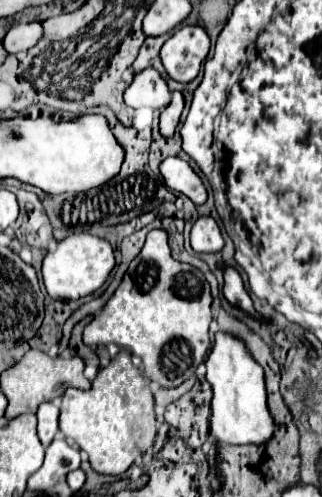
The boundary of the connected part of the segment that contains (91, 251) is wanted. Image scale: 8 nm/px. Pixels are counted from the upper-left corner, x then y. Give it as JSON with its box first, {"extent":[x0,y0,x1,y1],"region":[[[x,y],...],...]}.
{"extent":[42,234,114,300],"region":[[[72,234],[58,242],[56,250],[48,252],[42,264],[42,280],[46,286],[46,292],[54,300],[78,300],[92,292],[96,292],[108,278],[108,274],[114,268],[114,254],[112,246],[92,234]]]}

